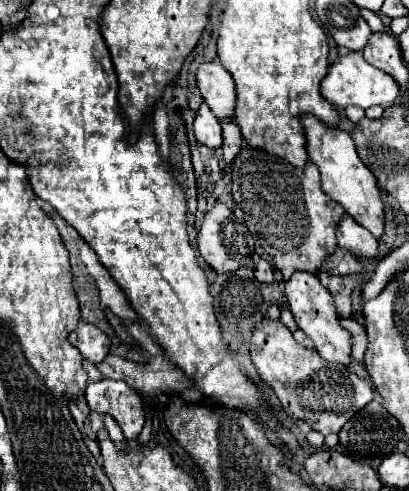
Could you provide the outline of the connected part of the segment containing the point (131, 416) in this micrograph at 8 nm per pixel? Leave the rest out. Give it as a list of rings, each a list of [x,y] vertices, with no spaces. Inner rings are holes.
[[[103,379],[89,383],[85,391],[91,411],[111,415],[127,439],[137,439],[143,429],[143,401],[125,381]]]

